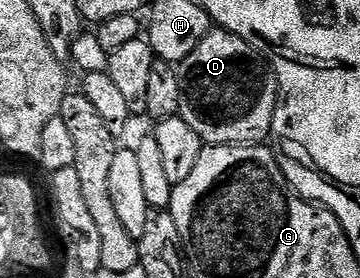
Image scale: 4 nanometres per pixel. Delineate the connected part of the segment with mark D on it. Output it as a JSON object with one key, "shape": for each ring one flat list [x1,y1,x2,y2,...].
{"shape":[[212,28,205,39,193,47,193,55,178,62,177,72,183,88,181,116,193,131,197,131,197,135,201,135,204,146,249,145,266,142,271,137,275,105,279,102,279,80,271,69,271,62,245,39,227,29]]}

